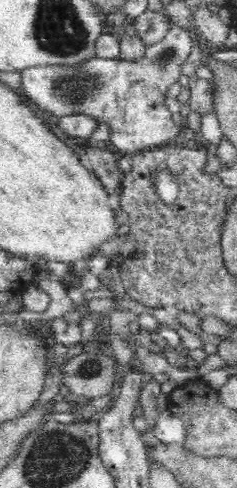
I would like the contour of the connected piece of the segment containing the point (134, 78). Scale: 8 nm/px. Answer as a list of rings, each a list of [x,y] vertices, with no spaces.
[[[171,21],[164,40],[155,45],[146,46],[145,57],[139,60],[103,59],[93,57],[75,65],[44,65],[25,68],[19,72],[20,87],[18,92],[33,108],[43,109],[51,117],[83,115],[97,121],[97,126],[105,125],[109,130],[108,145],[115,147],[119,156],[142,153],[144,150],[161,147],[173,143],[180,128],[171,120],[171,111],[166,105],[166,95],[169,87],[181,79],[181,67],[191,55],[193,40],[190,33],[182,26]]]

